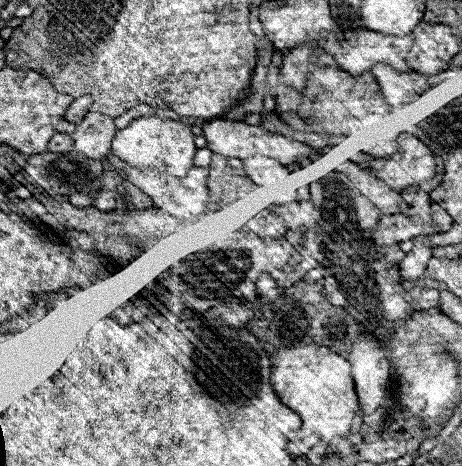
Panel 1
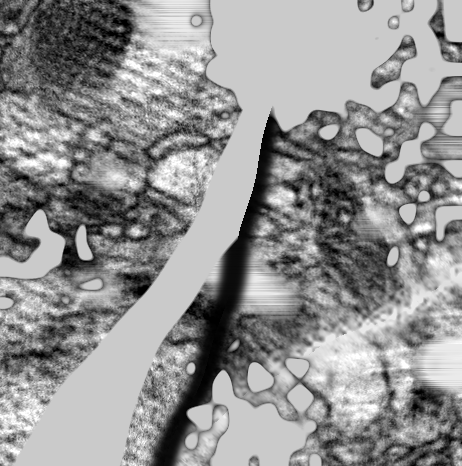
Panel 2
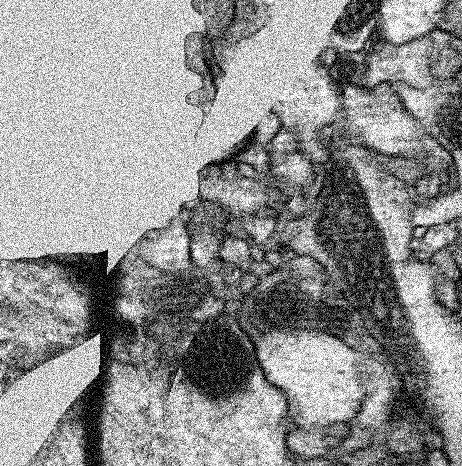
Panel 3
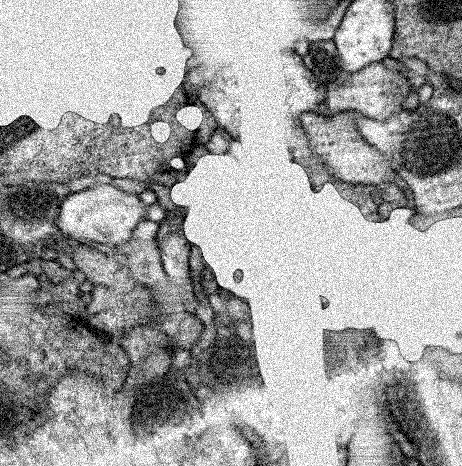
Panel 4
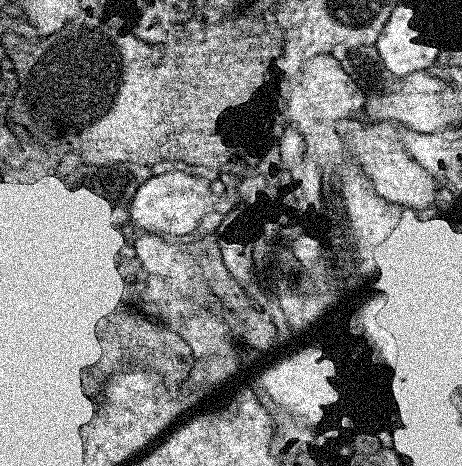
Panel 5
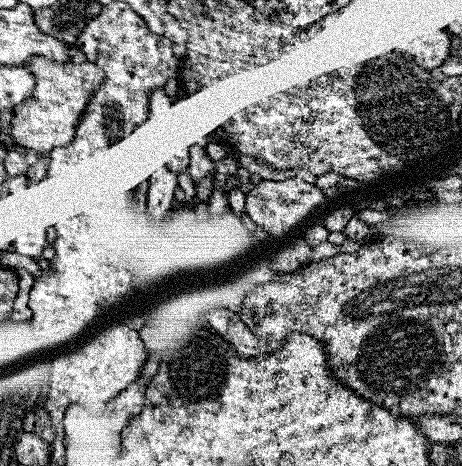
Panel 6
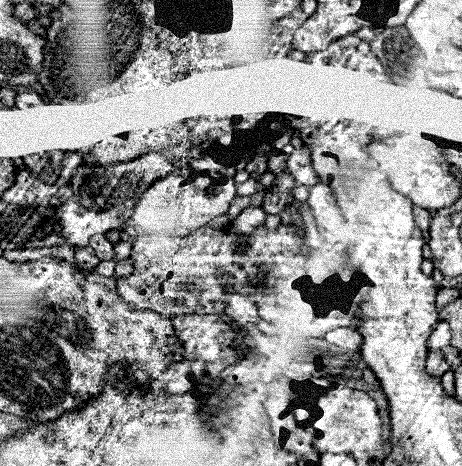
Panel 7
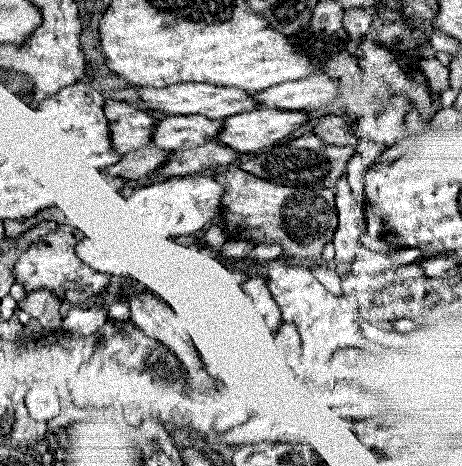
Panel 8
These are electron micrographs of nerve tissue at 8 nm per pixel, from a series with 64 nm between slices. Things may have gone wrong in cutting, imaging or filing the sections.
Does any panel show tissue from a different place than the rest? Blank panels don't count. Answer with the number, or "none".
8

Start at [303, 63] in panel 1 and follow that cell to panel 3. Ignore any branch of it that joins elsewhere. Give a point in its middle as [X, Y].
[285, 142]

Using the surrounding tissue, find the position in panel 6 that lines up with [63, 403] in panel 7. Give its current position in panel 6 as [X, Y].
[355, 387]

